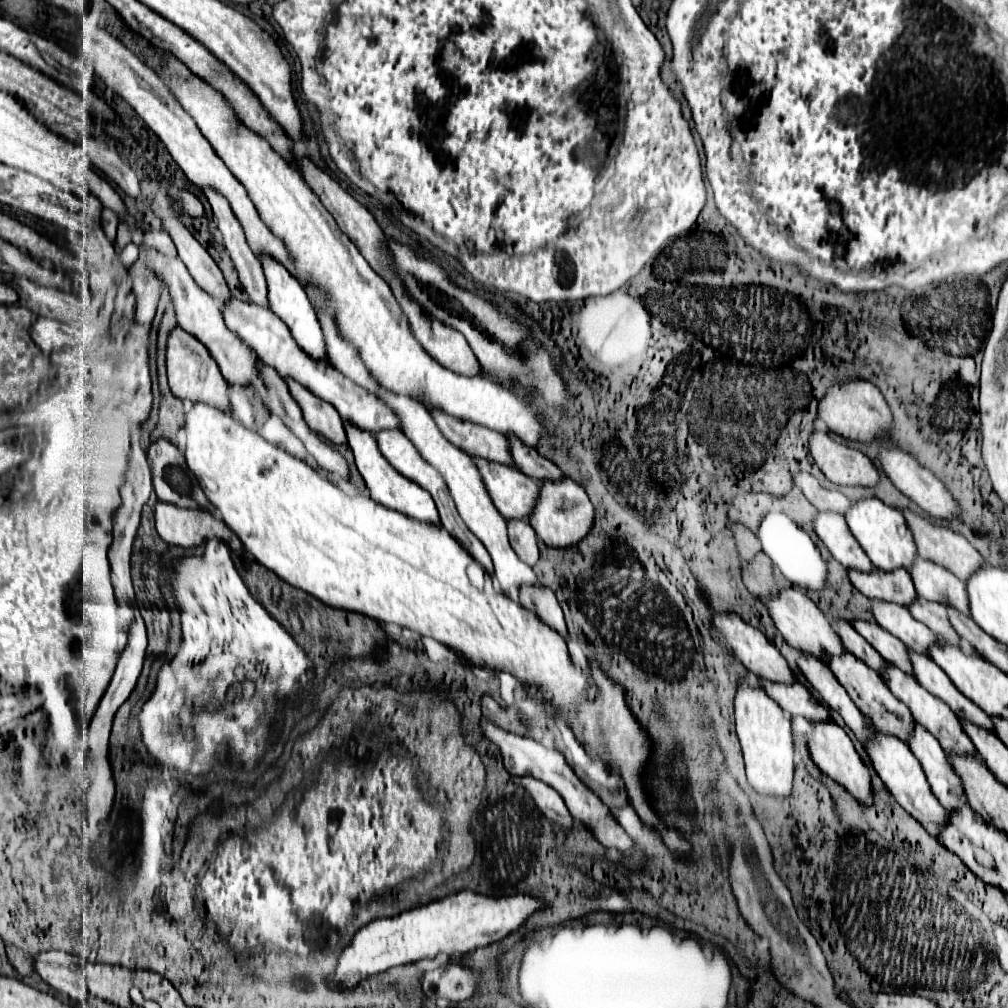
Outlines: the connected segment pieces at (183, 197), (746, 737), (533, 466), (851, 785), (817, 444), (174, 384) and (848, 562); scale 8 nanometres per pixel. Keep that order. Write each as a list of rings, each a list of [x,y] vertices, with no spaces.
[[[180,191],[180,201],[182,201],[182,209],[186,211],[184,215],[188,217],[204,217],[204,205],[200,203],[200,199],[188,191]]]
[[[742,679],[736,687],[734,695],[734,717],[736,717],[736,733],[744,751],[746,775],[750,785],[758,793],[786,797],[792,791],[792,775],[794,775],[794,749],[792,749],[792,733],[790,719],[784,711],[764,693],[754,681]]]
[[[508,439],[508,441],[510,441],[510,453],[512,453],[518,469],[524,475],[528,475],[536,481],[546,481],[548,479],[548,481],[554,481],[554,483],[564,477],[562,471],[552,461],[542,457],[538,451],[534,451],[530,447],[524,447],[518,439]]]
[[[814,723],[814,735],[810,739],[810,755],[814,759],[814,763],[820,767],[822,773],[826,773],[830,779],[834,779],[836,783],[842,783],[842,787],[846,787],[846,791],[852,793],[852,797],[870,807],[874,805],[874,793],[870,791],[870,771],[864,765],[864,761],[860,759],[860,755],[856,753],[850,737],[844,733],[842,727],[834,725],[834,723]]]
[[[824,427],[814,431],[810,439],[810,453],[826,479],[836,485],[858,485],[872,489],[880,483],[878,469],[872,461],[862,451],[830,439],[828,429]]]
[[[174,329],[168,337],[166,347],[166,365],[168,365],[168,385],[174,397],[190,403],[206,403],[212,407],[218,407],[220,411],[232,411],[230,409],[230,391],[228,383],[222,377],[216,361],[208,353],[206,347],[198,339],[194,339],[184,329]]]
[[[818,513],[814,519],[814,529],[820,541],[828,547],[836,561],[840,561],[846,569],[856,571],[874,571],[868,555],[862,551],[860,543],[854,539],[842,515],[836,513]]]

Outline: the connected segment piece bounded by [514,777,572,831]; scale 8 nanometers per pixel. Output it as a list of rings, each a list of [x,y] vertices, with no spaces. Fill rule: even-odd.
[[[514,777],[522,787],[526,787],[526,791],[530,793],[530,797],[534,799],[534,803],[538,805],[538,809],[556,825],[560,825],[562,829],[570,829],[572,827],[572,815],[570,811],[566,811],[564,799],[558,795],[558,791],[554,791],[550,785],[538,781],[538,779],[530,779],[530,777]]]

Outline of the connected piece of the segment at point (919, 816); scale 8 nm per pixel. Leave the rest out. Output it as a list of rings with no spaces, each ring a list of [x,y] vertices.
[[[872,727],[872,731],[874,731],[874,737],[872,737],[872,741],[868,743],[868,747],[866,747],[866,751],[868,751],[868,755],[870,755],[870,759],[872,759],[872,765],[874,765],[874,769],[878,771],[878,775],[882,777],[882,781],[884,781],[884,785],[888,787],[888,791],[894,795],[894,799],[916,819],[916,821],[920,821],[922,823],[922,827],[932,835],[932,837],[938,837],[940,835],[940,831],[942,831],[942,827],[948,823],[948,811],[940,805],[940,801],[934,797],[934,793],[932,793],[932,789],[930,789],[930,785],[928,785],[928,781],[926,781],[926,775],[924,775],[924,771],[922,771],[922,765],[920,765],[920,761],[914,757],[914,753],[910,751],[910,747],[906,745],[906,743],[902,743],[900,739],[896,739],[896,737],[886,737],[886,735],[880,735],[880,731],[876,731],[874,727]]]

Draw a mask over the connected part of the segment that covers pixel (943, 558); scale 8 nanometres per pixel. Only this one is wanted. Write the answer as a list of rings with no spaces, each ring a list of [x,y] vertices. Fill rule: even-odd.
[[[902,511],[904,517],[906,517],[906,523],[914,535],[914,541],[916,541],[916,547],[918,547],[918,555],[922,559],[932,559],[932,563],[938,563],[942,567],[948,567],[950,571],[954,571],[954,575],[958,575],[958,579],[966,581],[970,579],[972,571],[978,571],[978,567],[984,563],[982,555],[960,535],[960,533],[954,533],[948,525],[942,525],[926,515],[916,515],[912,511]]]

